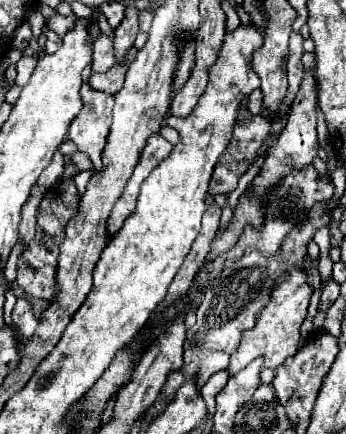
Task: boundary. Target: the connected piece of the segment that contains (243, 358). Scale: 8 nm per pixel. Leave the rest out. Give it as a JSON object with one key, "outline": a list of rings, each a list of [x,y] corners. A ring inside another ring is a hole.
{"outline":[[[291,267],[285,277],[279,279],[275,285],[275,291],[271,295],[269,305],[259,313],[257,325],[251,331],[245,331],[243,343],[239,345],[239,351],[231,357],[229,373],[241,371],[247,363],[251,363],[257,357],[265,357],[263,367],[279,367],[287,357],[295,355],[297,343],[299,343],[299,327],[307,317],[307,307],[313,295],[313,287],[307,283],[307,271],[303,267]]]}

